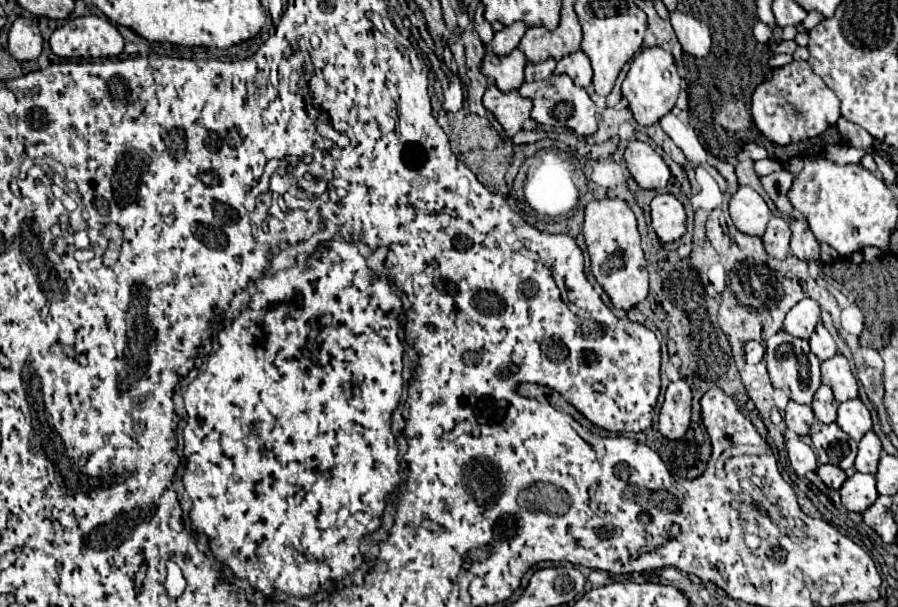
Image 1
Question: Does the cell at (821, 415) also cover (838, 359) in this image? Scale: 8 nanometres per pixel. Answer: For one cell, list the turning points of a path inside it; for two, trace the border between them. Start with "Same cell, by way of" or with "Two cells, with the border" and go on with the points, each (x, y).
Two cells, with the border (821, 384), (827, 385), (828, 387), (830, 387), (830, 389), (832, 389), (834, 399), (836, 399), (836, 401), (838, 401), (839, 404)

